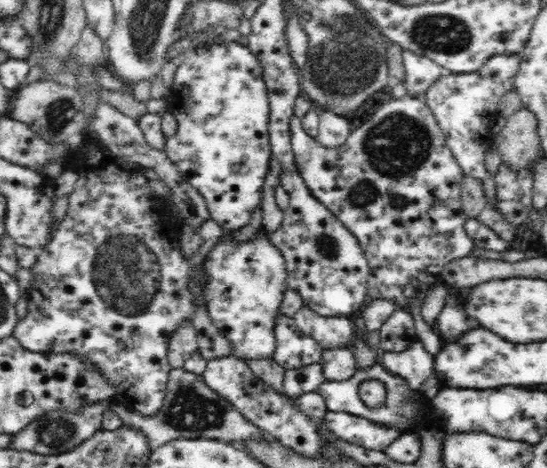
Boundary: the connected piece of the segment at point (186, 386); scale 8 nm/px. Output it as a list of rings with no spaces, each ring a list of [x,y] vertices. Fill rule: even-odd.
[[[184,368],[170,370],[162,407],[152,417],[145,417],[123,403],[112,403],[111,409],[120,416],[124,425],[144,432],[152,450],[178,438],[216,439],[229,442],[270,437],[237,413],[237,409],[229,401],[219,397],[213,389],[209,389],[203,382],[202,375],[195,375],[185,371]]]

